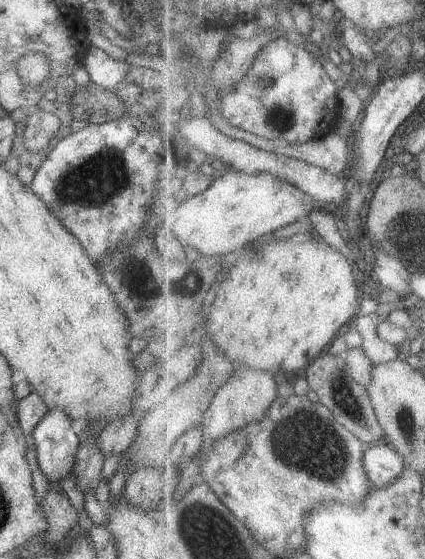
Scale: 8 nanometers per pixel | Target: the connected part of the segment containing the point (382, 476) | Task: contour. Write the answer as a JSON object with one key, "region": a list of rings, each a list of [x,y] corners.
{"region":[[[387,441],[367,446],[366,468],[379,488],[393,485],[407,469],[405,456]]]}

